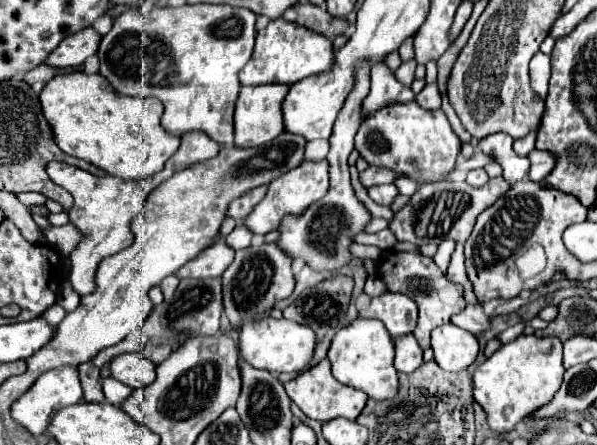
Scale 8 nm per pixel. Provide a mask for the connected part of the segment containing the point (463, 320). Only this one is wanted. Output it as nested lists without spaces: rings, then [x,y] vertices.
[[[468,304],[462,312],[454,314],[450,318],[450,322],[456,324],[458,328],[464,328],[464,330],[472,332],[472,334],[482,334],[482,332],[486,332],[490,318],[484,314],[480,304]]]

